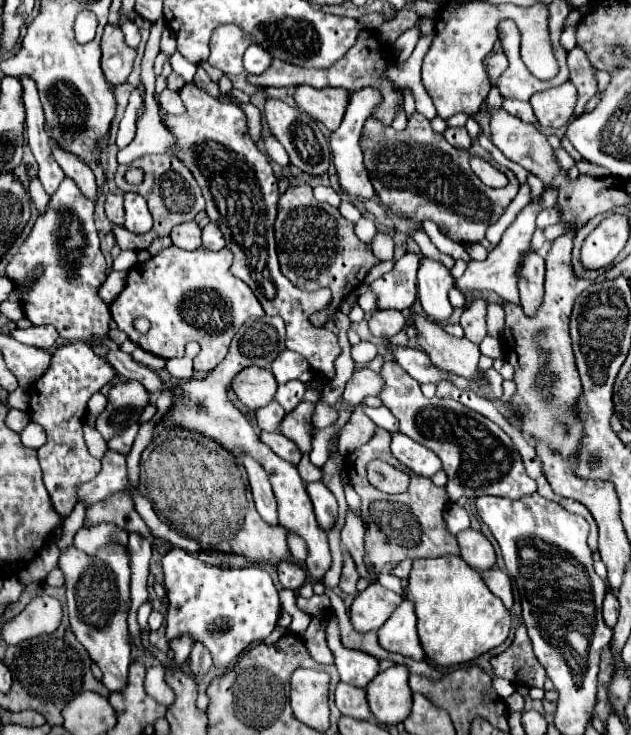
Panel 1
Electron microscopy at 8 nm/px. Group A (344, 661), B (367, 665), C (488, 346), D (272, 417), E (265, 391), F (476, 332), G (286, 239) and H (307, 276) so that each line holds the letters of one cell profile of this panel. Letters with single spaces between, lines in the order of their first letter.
A B
C
D
E
F
G H

